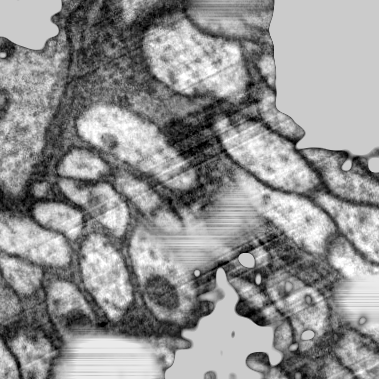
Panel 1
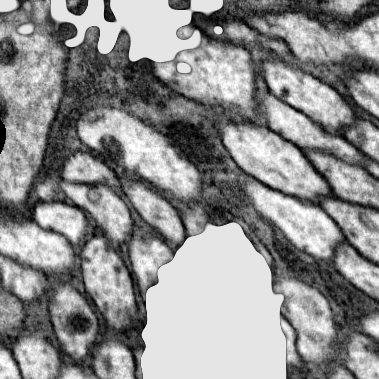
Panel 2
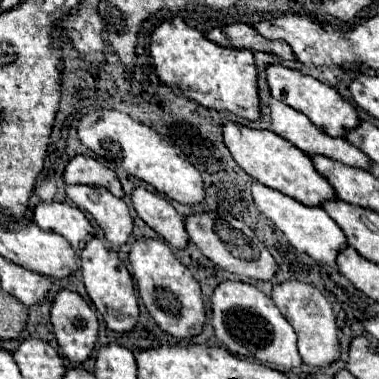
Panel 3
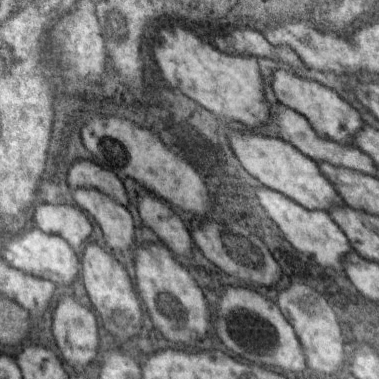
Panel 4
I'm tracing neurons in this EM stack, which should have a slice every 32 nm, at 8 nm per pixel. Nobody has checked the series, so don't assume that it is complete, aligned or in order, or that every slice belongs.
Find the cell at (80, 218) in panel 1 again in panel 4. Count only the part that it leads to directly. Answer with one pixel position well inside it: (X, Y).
(66, 221)

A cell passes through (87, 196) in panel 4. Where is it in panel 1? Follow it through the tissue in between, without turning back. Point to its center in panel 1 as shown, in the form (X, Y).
(107, 207)

